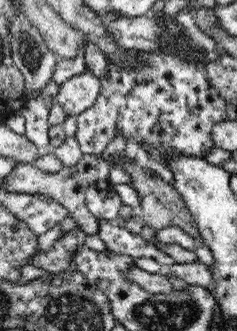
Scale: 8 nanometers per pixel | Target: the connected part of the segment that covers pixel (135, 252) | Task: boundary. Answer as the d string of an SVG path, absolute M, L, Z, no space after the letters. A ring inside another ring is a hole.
M98 219L98 235L107 250L113 253L131 256L134 260L140 257L155 259L164 269L175 263L173 257L148 243L140 234L131 233L126 227L122 228L117 222Z

